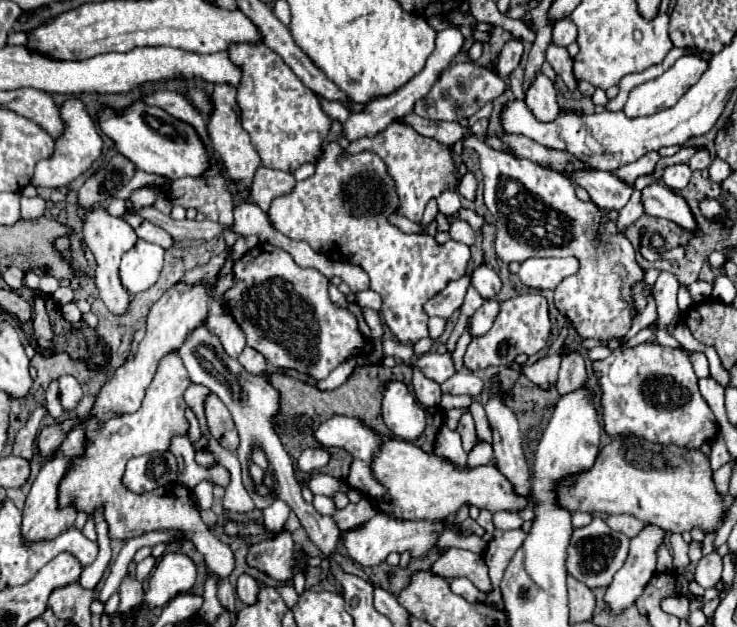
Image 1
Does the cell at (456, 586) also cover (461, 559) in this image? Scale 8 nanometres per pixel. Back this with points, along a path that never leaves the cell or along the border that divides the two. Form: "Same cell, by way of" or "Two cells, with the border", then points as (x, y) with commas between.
Two cells, with the border (452, 579), (467, 577), (480, 591), (487, 594)

